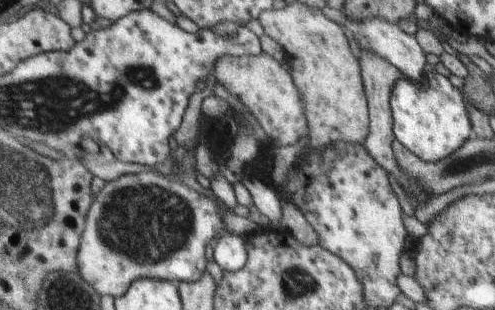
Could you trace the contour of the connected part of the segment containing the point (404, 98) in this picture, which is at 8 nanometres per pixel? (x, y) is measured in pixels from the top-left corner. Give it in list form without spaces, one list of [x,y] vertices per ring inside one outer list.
[[[439,73],[428,75],[425,90],[416,88],[408,79],[399,79],[389,94],[393,138],[423,162],[436,162],[462,148],[470,134],[468,114],[460,92]]]

